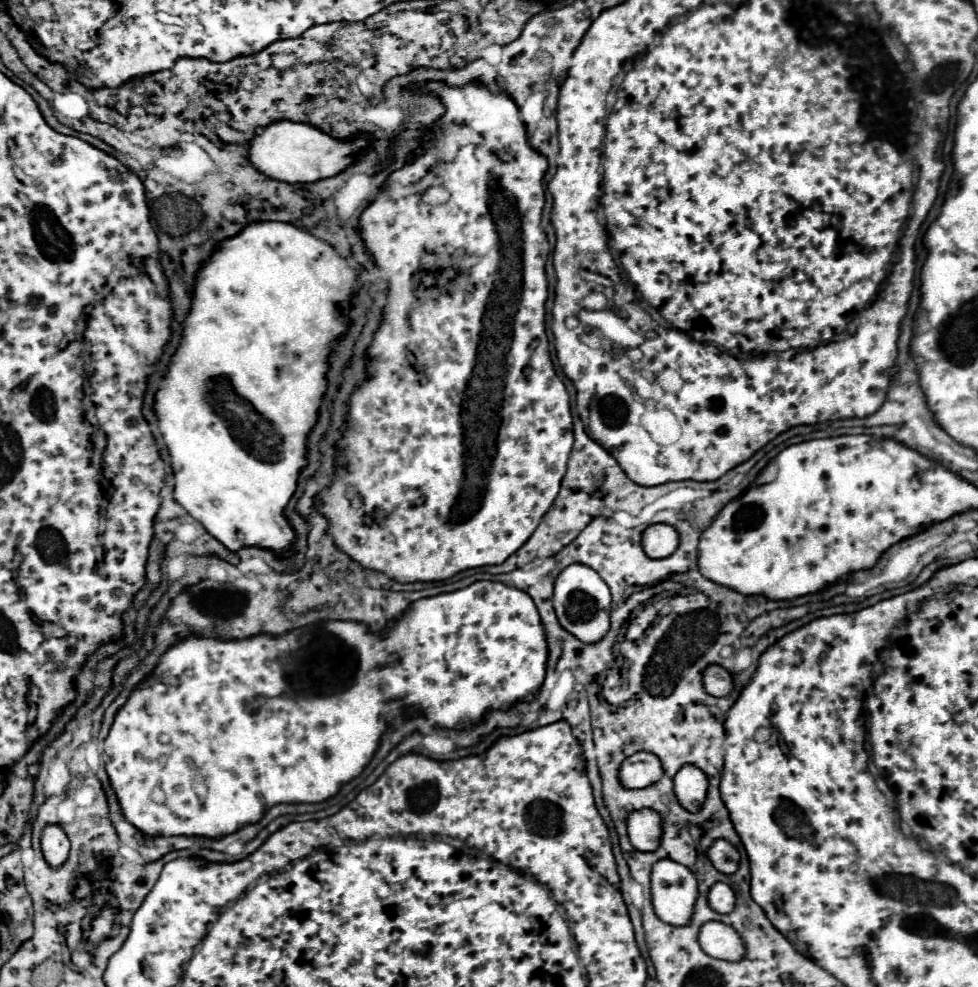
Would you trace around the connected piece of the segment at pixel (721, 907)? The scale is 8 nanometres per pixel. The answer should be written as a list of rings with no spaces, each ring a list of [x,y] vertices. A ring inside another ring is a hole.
[[[718,882],[710,888],[708,892],[708,904],[712,910],[720,912],[720,914],[728,914],[734,910],[734,892],[728,884]]]

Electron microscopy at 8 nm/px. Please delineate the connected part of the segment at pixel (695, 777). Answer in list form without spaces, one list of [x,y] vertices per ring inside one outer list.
[[[686,764],[676,772],[674,794],[686,810],[698,812],[702,802],[706,800],[706,790],[708,790],[708,778],[694,764]]]

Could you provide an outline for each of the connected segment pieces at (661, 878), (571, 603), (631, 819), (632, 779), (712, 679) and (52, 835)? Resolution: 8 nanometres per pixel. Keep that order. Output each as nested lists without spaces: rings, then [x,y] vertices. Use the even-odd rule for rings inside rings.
[[[662,858],[652,868],[650,886],[656,916],[672,926],[686,926],[698,896],[694,874],[686,866]]]
[[[586,564],[566,566],[554,582],[554,610],[562,628],[586,644],[598,642],[610,628],[610,590],[606,582]]]
[[[650,808],[636,810],[628,816],[628,838],[630,844],[640,852],[652,852],[660,844],[662,826],[658,812]]]
[[[636,752],[628,756],[622,762],[622,768],[618,774],[620,784],[624,788],[646,788],[658,782],[662,776],[664,776],[664,770],[658,756],[650,752]]]
[[[710,664],[702,674],[704,690],[710,696],[728,696],[732,690],[732,674],[718,664]]]
[[[48,824],[44,830],[42,830],[42,836],[40,836],[40,842],[42,842],[42,852],[44,852],[44,858],[50,866],[58,868],[66,862],[68,858],[68,852],[70,852],[70,840],[66,836],[66,832],[56,826],[56,824]]]

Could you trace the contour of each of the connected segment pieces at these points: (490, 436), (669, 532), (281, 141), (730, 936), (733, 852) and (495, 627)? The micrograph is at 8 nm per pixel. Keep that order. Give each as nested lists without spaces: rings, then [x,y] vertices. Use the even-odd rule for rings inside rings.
[[[412,82],[408,86],[416,94],[430,94],[436,96],[446,112],[442,118],[432,122],[428,126],[428,134],[422,140],[424,154],[412,156],[400,170],[390,174],[390,180],[396,182],[412,182],[418,184],[428,172],[432,172],[432,184],[442,186],[450,192],[450,200],[440,206],[428,206],[420,200],[420,194],[404,196],[404,198],[390,198],[378,194],[374,202],[370,202],[362,216],[358,218],[358,232],[364,242],[366,252],[372,256],[374,266],[378,268],[380,276],[388,284],[388,294],[386,294],[386,306],[382,310],[382,318],[378,324],[378,330],[372,336],[370,346],[366,348],[366,372],[368,380],[364,380],[352,394],[348,402],[348,416],[342,432],[342,440],[338,442],[338,452],[334,456],[336,472],[332,482],[320,490],[314,496],[314,504],[320,510],[320,514],[328,520],[326,534],[332,538],[332,542],[346,552],[354,562],[358,562],[362,568],[368,570],[378,570],[386,574],[390,580],[396,582],[440,582],[448,580],[454,574],[468,570],[468,568],[478,568],[486,564],[502,564],[508,556],[512,556],[536,530],[540,524],[542,516],[548,512],[552,506],[554,498],[560,492],[560,482],[566,472],[566,462],[574,444],[572,436],[572,414],[570,414],[570,402],[568,402],[568,392],[562,384],[562,380],[556,376],[556,370],[550,360],[550,350],[548,350],[548,336],[546,336],[546,326],[544,326],[544,302],[548,296],[548,282],[546,282],[546,272],[544,264],[550,254],[550,244],[546,240],[546,234],[540,226],[542,220],[542,208],[544,208],[544,186],[542,178],[548,166],[548,160],[544,154],[532,148],[528,140],[528,132],[524,122],[520,120],[520,110],[516,102],[508,94],[494,94],[486,84],[482,82],[468,82],[464,86],[448,86],[446,82]],[[454,124],[464,124],[466,128],[472,128],[476,134],[482,136],[482,142],[468,142],[456,150],[454,156],[448,154],[448,132],[452,130],[450,126]],[[432,250],[432,252],[474,252],[480,256],[480,262],[472,268],[472,292],[446,292],[438,294],[436,298],[426,298],[418,300],[414,296],[412,288],[412,276],[418,270],[418,258],[422,252]]]
[[[652,524],[642,532],[642,548],[648,558],[666,558],[678,548],[678,532],[668,524]]]
[[[278,120],[262,128],[262,132],[254,134],[254,138],[248,144],[248,160],[250,164],[254,164],[258,172],[270,176],[272,180],[282,180],[288,184],[304,184],[336,176],[348,164],[354,162],[354,156],[366,144],[368,136],[358,136],[354,140],[334,140],[332,136],[310,124]]]
[[[722,922],[702,924],[698,932],[698,944],[712,958],[736,962],[744,956],[744,944],[740,936],[734,932],[734,928]]]
[[[716,840],[716,842],[708,848],[706,854],[710,856],[710,862],[714,864],[714,868],[716,868],[718,872],[722,872],[722,874],[734,874],[734,872],[738,870],[740,854],[738,854],[738,850],[736,850],[730,842],[726,842],[726,840]]]
[[[480,580],[474,582],[462,590],[456,592],[446,592],[430,598],[422,598],[412,602],[406,612],[402,612],[400,618],[390,620],[386,628],[378,632],[370,632],[370,628],[362,622],[352,622],[344,620],[344,628],[340,630],[352,630],[348,636],[362,636],[360,640],[360,668],[356,674],[354,686],[348,690],[334,694],[334,696],[320,696],[320,698],[306,698],[306,696],[290,696],[288,684],[284,680],[282,666],[278,666],[280,656],[286,652],[294,652],[298,648],[298,630],[290,630],[282,636],[270,636],[270,634],[254,634],[242,640],[222,640],[222,638],[204,638],[204,636],[194,636],[186,634],[174,644],[168,646],[168,650],[160,656],[156,668],[152,674],[148,674],[132,694],[128,696],[126,704],[116,712],[114,722],[110,726],[110,732],[104,740],[104,758],[106,758],[106,774],[108,780],[114,788],[114,794],[118,798],[118,804],[122,808],[124,818],[138,828],[146,836],[204,836],[204,838],[222,838],[232,832],[238,832],[246,824],[256,824],[262,820],[268,808],[276,804],[318,804],[324,802],[332,796],[338,794],[338,790],[354,780],[372,760],[374,752],[380,746],[380,738],[386,732],[386,724],[382,720],[382,708],[396,700],[404,702],[404,712],[406,716],[424,716],[432,726],[448,728],[448,730],[466,730],[476,724],[480,724],[488,712],[492,710],[508,710],[516,702],[524,702],[530,696],[534,696],[544,678],[546,678],[546,664],[548,664],[548,642],[546,642],[546,632],[538,614],[538,608],[534,600],[530,598],[528,592],[506,586],[502,582],[490,582],[490,580]],[[202,782],[206,786],[206,794],[200,794],[196,790],[196,784]]]

